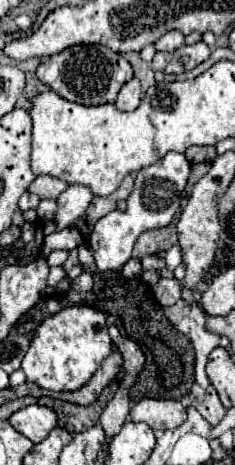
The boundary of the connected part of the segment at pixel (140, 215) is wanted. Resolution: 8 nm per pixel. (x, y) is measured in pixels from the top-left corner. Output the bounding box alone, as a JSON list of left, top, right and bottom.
[89,153,191,271]

